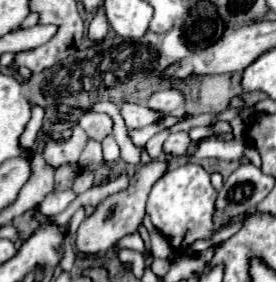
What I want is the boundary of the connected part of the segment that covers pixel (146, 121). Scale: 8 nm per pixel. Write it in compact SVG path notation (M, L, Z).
M123 104L121 114L129 128L145 128L145 126L157 124L161 118L167 116L163 112L153 112L151 108L141 106L141 104Z

